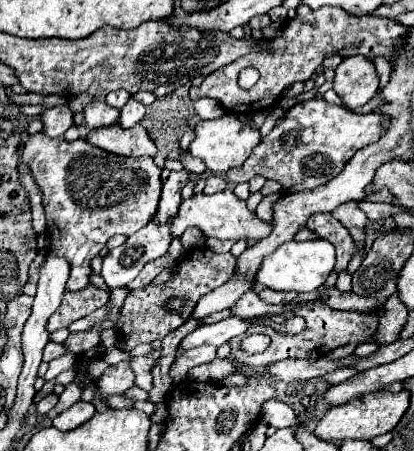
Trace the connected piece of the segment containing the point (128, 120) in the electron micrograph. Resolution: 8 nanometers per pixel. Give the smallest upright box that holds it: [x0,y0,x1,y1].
[121,97,145,129]

